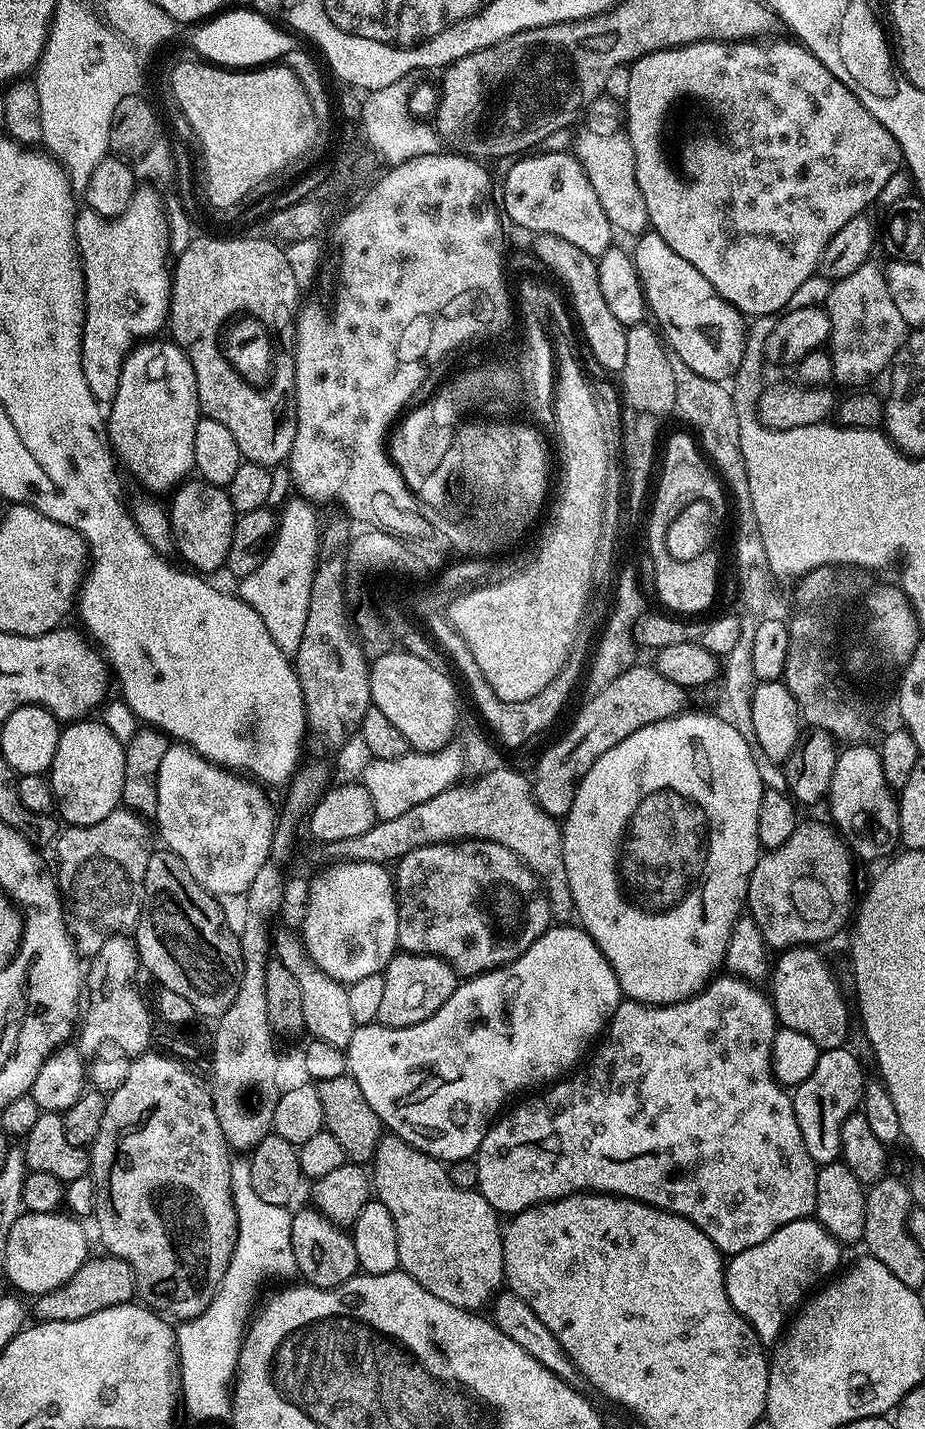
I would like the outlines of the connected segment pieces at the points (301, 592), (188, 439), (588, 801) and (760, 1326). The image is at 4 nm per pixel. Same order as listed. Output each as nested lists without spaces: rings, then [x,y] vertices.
[[[295,498],[281,511],[278,516],[278,527],[276,535],[267,549],[266,555],[260,564],[250,575],[239,581],[240,589],[238,595],[262,618],[262,626],[274,638],[274,646],[286,654],[295,654],[299,643],[302,642],[302,632],[305,629],[307,611],[310,609],[311,584],[318,563],[318,553],[322,548],[322,528],[318,523],[318,512],[309,501],[303,498]]]
[[[160,339],[141,343],[124,357],[118,394],[106,412],[106,427],[108,443],[123,471],[137,476],[150,491],[168,494],[189,479],[196,467],[194,430],[202,413],[194,366],[175,342]]]
[[[691,710],[685,711],[679,716],[671,716],[669,720],[659,720],[650,726],[642,726],[642,730],[634,730],[634,734],[630,734],[630,738],[622,738],[622,742],[618,742],[618,746],[610,746],[610,750],[606,750],[606,754],[598,757],[594,762],[594,766],[590,766],[590,770],[581,778],[579,784],[576,785],[574,802],[570,806],[567,816],[563,817],[562,820],[566,878],[570,878],[570,894],[574,894],[574,906],[576,907],[575,919],[578,921],[579,927],[587,932],[590,939],[600,947],[602,954],[610,962],[610,966],[614,970],[614,974],[620,983],[620,991],[627,999],[636,1000],[640,1004],[649,1006],[680,1004],[684,1000],[689,1000],[692,996],[698,995],[699,992],[703,992],[708,981],[713,979],[713,977],[721,971],[722,965],[724,964],[724,955],[730,942],[730,936],[736,925],[736,919],[742,915],[748,903],[750,874],[754,870],[758,858],[762,855],[760,839],[758,838],[758,806],[762,802],[764,790],[765,786],[758,776],[757,767],[754,766],[750,749],[746,746],[746,741],[742,738],[742,735],[738,734],[738,732],[734,730],[734,727],[727,725],[724,721],[720,721],[715,714],[703,716],[702,713],[691,712]]]
[[[809,1218],[786,1222],[786,1226],[774,1230],[766,1242],[737,1252],[727,1261],[724,1270],[726,1294],[734,1308],[752,1324],[761,1344],[777,1343],[786,1327],[784,1312],[791,1313],[821,1281],[841,1267],[840,1251],[840,1241],[835,1240],[819,1220]]]

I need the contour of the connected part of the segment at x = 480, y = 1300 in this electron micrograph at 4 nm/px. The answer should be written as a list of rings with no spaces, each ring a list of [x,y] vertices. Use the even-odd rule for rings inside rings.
[[[384,1134],[377,1141],[376,1152],[370,1161],[370,1184],[375,1199],[380,1200],[382,1206],[390,1210],[390,1218],[394,1218],[394,1230],[398,1234],[398,1258],[403,1272],[426,1286],[434,1298],[450,1302],[450,1306],[480,1310],[505,1283],[502,1220],[480,1191],[452,1184],[444,1168],[447,1167],[441,1161],[410,1146],[402,1137]]]

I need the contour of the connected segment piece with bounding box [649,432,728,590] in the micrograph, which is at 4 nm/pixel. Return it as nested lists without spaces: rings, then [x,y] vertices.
[[[678,432],[667,440],[666,448],[664,450],[663,447],[660,460],[659,472],[662,466],[660,478],[656,480],[650,500],[654,509],[651,514],[649,539],[650,542],[652,542],[654,558],[656,558],[656,562],[658,562],[657,573],[652,580],[654,590],[660,586],[660,556],[656,556],[656,552],[668,552],[665,534],[669,532],[670,525],[674,522],[678,514],[680,514],[690,502],[701,499],[706,494],[704,492],[708,489],[710,489],[710,492],[709,494],[707,493],[706,496],[715,515],[722,515],[721,513],[725,510],[726,506],[728,508],[728,500],[721,479],[714,475],[711,463],[700,449],[697,439],[691,433],[688,434]]]

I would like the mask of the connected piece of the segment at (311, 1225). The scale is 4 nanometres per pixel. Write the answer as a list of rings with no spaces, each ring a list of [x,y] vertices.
[[[307,1207],[301,1212],[292,1212],[292,1245],[296,1271],[301,1277],[304,1275],[305,1285],[314,1288],[342,1286],[360,1272],[358,1250],[354,1250],[354,1242],[347,1231],[341,1230],[339,1225],[333,1224],[318,1210]]]

